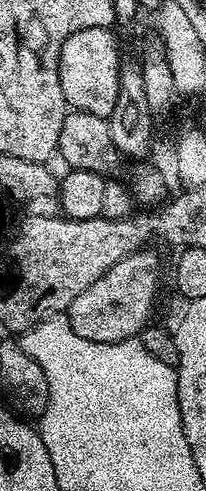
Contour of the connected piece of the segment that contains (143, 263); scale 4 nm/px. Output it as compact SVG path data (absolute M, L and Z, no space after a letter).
M140 250L121 258L89 290L81 290L77 298L67 307L66 318L73 334L78 334L80 338L89 338L89 342L105 342L106 344L116 344L122 340L134 340L144 328L152 323L151 311L155 308L155 295L159 292L159 260L151 253L151 250Z

